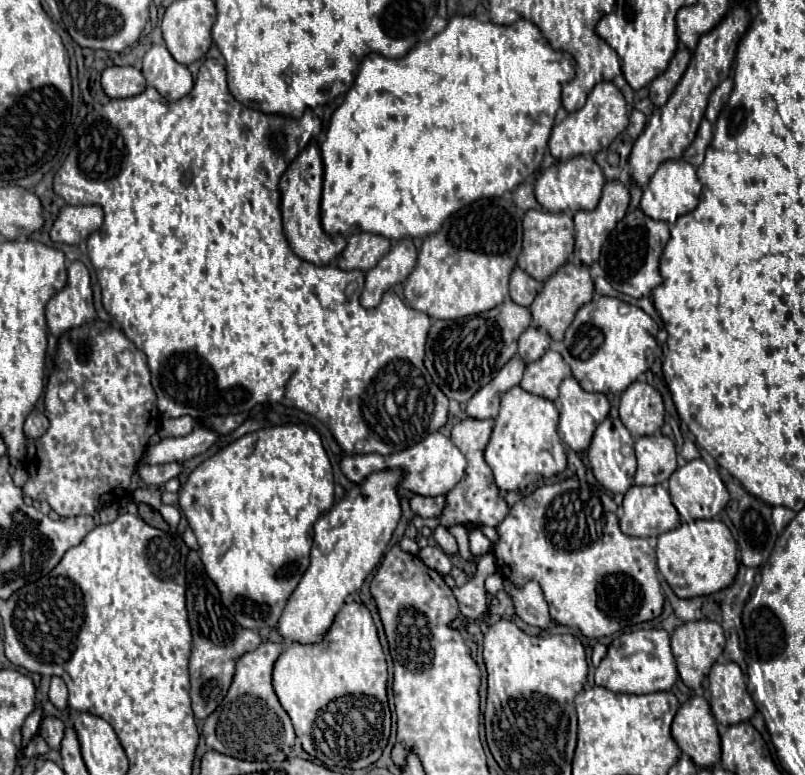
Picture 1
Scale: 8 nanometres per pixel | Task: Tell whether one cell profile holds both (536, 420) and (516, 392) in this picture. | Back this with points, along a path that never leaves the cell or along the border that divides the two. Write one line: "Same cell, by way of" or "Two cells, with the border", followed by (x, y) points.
Same cell, by way of (519, 412)

